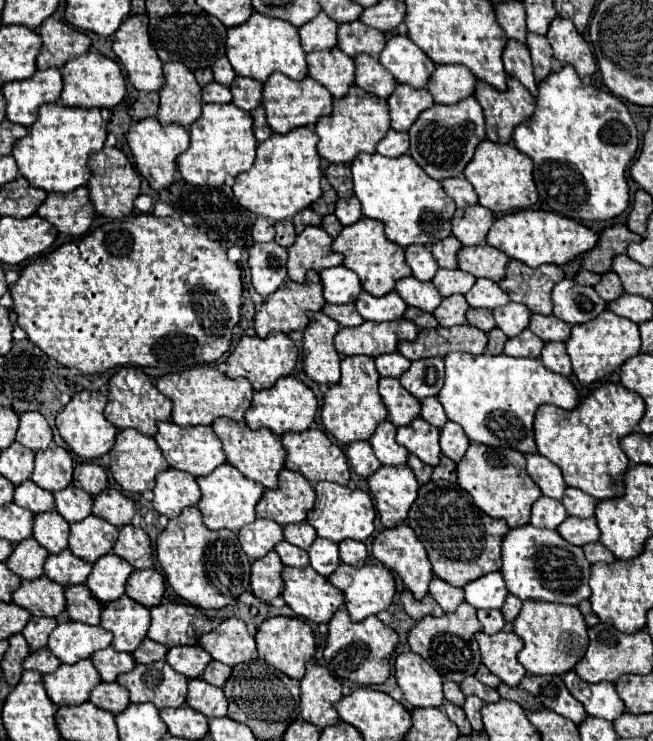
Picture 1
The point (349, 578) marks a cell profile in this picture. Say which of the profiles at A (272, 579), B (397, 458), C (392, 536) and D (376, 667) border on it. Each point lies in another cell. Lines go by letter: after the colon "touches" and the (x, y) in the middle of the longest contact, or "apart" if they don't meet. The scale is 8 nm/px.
A: apart
B: apart
C: touches (387, 568)
D: touches (358, 620)

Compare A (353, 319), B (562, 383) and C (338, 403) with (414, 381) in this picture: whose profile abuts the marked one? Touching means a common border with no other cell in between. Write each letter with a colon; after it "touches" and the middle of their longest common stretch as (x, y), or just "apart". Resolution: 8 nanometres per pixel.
A: apart
B: touches (444, 376)
C: apart

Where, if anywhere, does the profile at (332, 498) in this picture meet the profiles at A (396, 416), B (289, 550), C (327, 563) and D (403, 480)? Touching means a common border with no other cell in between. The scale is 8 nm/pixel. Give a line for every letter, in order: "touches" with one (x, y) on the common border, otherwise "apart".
A: apart
B: apart
C: touches (328, 539)
D: touches (373, 505)

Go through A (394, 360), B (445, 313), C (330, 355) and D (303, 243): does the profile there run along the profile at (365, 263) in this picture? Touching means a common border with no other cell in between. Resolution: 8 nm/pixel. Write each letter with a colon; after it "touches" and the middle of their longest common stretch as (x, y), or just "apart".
A: apart
B: apart
C: apart
D: touches (335, 251)

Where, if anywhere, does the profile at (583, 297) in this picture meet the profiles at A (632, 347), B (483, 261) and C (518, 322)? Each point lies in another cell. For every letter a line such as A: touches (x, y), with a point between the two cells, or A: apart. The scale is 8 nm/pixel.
A: touches (591, 319)
B: apart
C: apart

